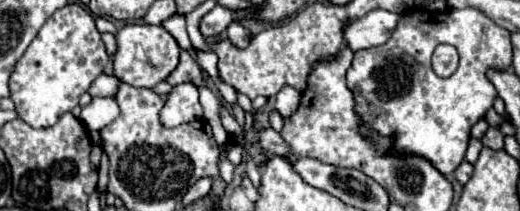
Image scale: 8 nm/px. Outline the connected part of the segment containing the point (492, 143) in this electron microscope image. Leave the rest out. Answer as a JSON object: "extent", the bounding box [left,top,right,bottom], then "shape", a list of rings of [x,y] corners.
{"extent":[482,128,504,150],"shape":[[[488,128],[488,132],[482,136],[482,144],[492,150],[502,150],[504,148],[504,136],[498,128]]]}

